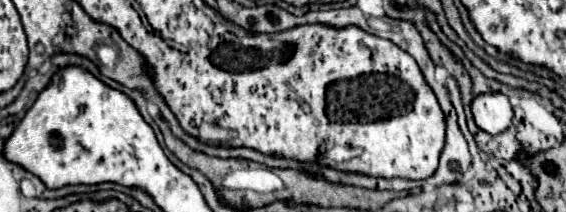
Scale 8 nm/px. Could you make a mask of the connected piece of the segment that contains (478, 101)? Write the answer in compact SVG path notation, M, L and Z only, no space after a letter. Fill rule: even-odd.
M505 93L477 95L471 103L471 111L475 123L491 135L505 131L507 127L511 127L513 121L513 105Z

